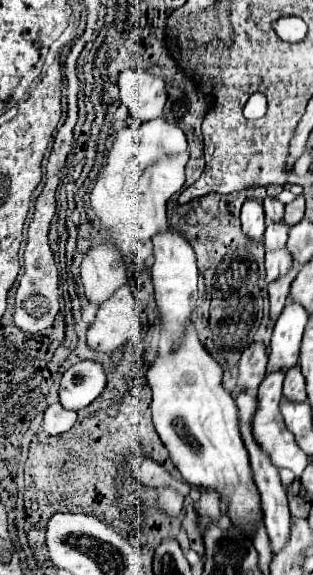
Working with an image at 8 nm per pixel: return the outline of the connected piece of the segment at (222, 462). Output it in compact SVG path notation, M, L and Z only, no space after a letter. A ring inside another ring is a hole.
M192 320L186 322L184 336L168 354L156 354L146 372L146 380L152 390L152 418L156 432L160 434L160 440L168 448L170 458L180 470L182 478L190 486L216 488L228 500L230 518L234 518L234 522L242 522L242 526L254 526L262 518L262 508L258 488L254 486L252 480L248 454L238 430L238 408L234 404L232 394L222 386L222 366L198 340Z

